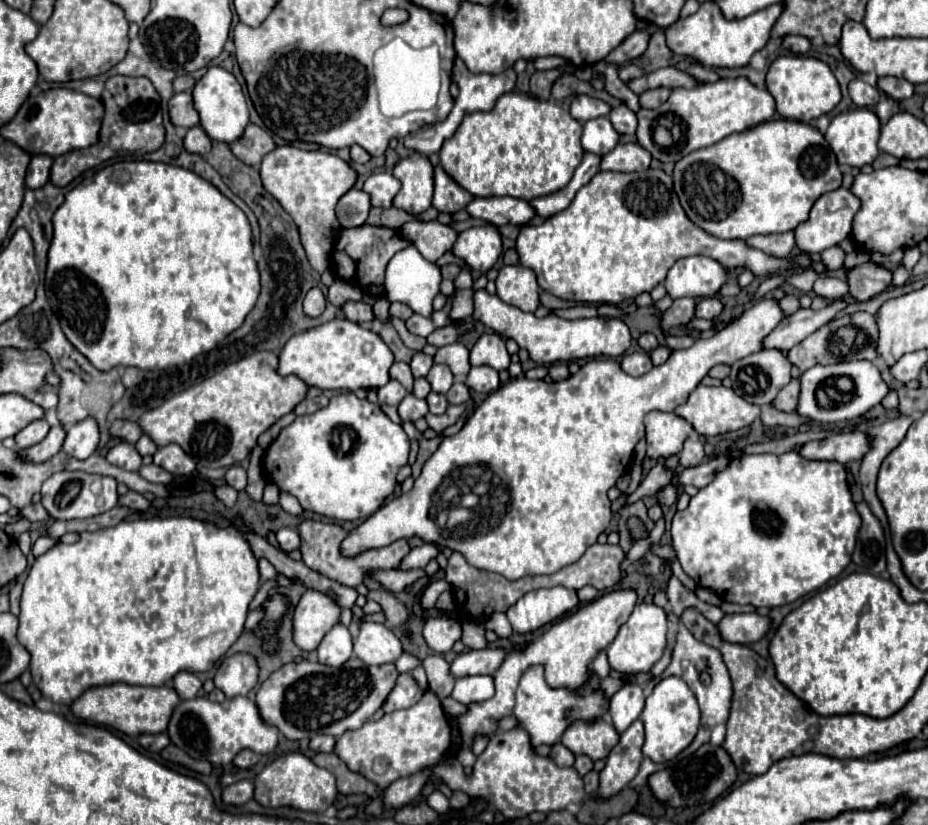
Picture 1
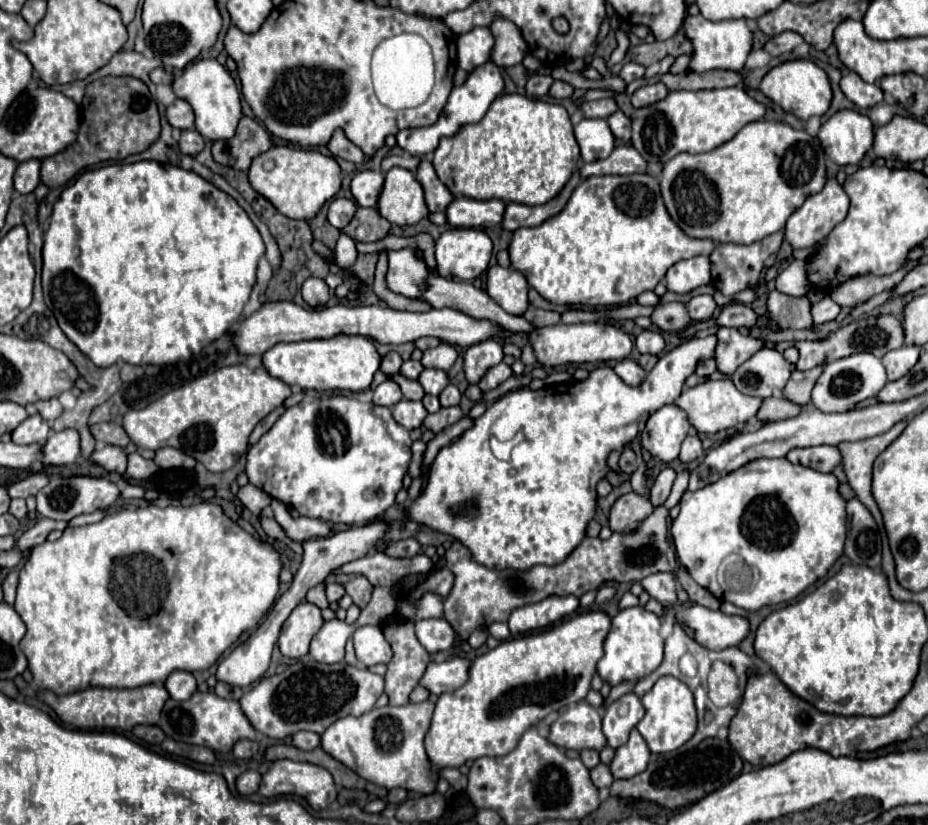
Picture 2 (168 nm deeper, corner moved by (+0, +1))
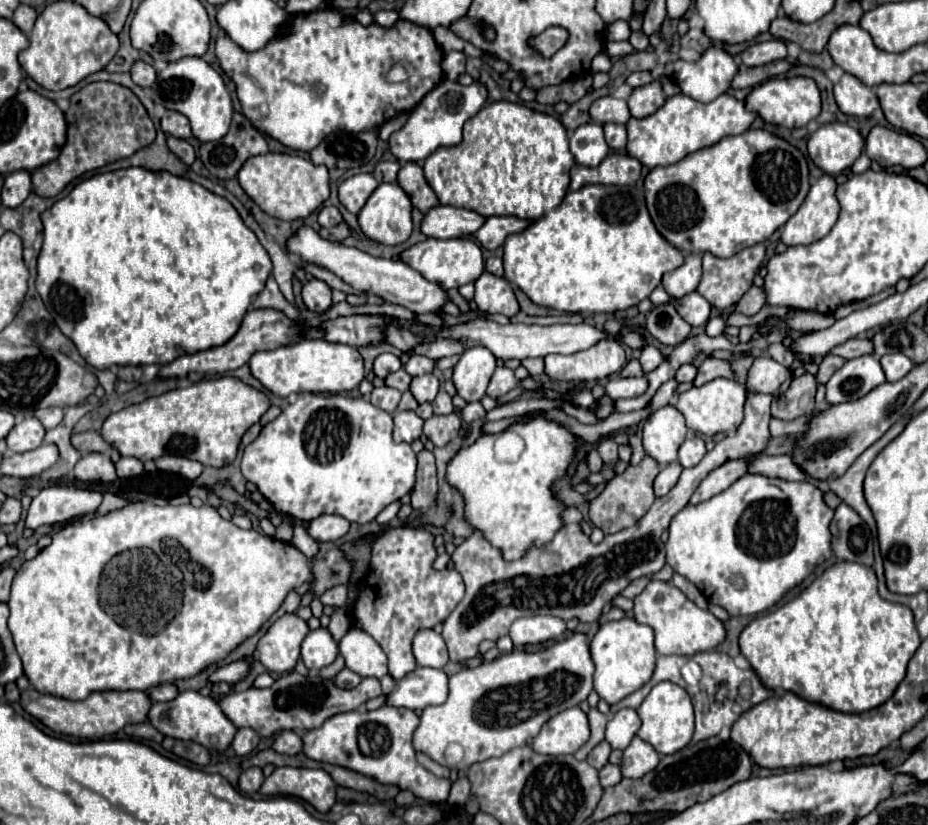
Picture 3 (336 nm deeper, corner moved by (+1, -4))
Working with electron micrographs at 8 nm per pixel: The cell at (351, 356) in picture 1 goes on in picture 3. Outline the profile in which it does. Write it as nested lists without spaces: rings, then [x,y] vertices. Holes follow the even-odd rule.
[[[323,339],[297,341],[271,351],[259,351],[249,359],[249,369],[251,375],[277,397],[289,397],[289,393],[299,391],[343,393],[355,389],[365,377],[363,359],[355,347],[329,343]]]

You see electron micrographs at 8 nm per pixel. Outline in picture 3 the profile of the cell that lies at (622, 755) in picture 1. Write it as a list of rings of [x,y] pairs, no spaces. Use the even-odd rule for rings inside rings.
[[[635,737],[631,745],[623,751],[623,763],[621,763],[623,777],[635,777],[635,779],[643,777],[645,773],[657,767],[657,761],[659,753],[653,749],[653,745]]]

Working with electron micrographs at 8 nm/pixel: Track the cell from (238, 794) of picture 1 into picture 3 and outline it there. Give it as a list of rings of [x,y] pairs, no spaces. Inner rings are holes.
[[[249,767],[249,769],[245,769],[243,773],[241,773],[241,777],[239,777],[239,787],[241,787],[241,791],[245,791],[245,793],[257,793],[259,791],[259,787],[263,785],[263,771],[261,771],[261,767]]]

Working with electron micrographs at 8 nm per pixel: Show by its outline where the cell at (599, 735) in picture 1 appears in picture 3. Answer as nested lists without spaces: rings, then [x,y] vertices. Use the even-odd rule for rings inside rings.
[[[569,707],[553,715],[541,733],[533,739],[533,749],[545,755],[567,755],[575,753],[589,739],[587,715],[579,707]]]

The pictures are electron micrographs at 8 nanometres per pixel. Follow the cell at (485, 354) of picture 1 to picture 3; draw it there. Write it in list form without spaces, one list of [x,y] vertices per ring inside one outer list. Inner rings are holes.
[[[469,347],[453,367],[453,383],[457,395],[467,403],[485,397],[489,379],[495,371],[495,357],[485,347]]]

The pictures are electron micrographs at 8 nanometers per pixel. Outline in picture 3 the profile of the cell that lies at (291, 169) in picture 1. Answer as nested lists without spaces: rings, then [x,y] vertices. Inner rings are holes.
[[[265,153],[249,157],[237,173],[245,193],[271,217],[293,221],[311,215],[329,197],[329,175],[325,165],[313,165],[309,159],[287,153]]]

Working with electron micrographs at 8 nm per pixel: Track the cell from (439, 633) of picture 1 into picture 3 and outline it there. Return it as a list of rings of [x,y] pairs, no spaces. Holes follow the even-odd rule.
[[[423,629],[413,639],[413,655],[419,667],[443,669],[449,661],[445,641],[433,629]]]

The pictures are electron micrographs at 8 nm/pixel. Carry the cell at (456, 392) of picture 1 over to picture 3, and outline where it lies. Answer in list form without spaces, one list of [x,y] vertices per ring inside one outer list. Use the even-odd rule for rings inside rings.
[[[441,389],[433,401],[433,413],[435,415],[449,415],[453,413],[453,403],[451,403],[451,397],[445,393],[445,389]]]

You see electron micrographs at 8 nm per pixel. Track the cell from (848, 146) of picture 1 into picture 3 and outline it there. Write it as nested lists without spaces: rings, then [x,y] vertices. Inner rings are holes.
[[[825,123],[807,141],[813,163],[827,175],[849,169],[863,151],[863,137],[847,123]]]

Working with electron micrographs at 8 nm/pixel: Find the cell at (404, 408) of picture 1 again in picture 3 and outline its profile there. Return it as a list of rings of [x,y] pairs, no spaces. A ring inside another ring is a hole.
[[[397,411],[397,413],[393,413],[393,421],[395,421],[393,433],[395,433],[397,441],[413,443],[415,439],[421,437],[423,419],[415,411]]]

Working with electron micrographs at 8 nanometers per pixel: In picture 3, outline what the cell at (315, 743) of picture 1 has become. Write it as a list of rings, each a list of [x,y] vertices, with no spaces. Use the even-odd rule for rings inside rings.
[[[285,731],[285,733],[277,733],[271,749],[277,753],[285,753],[285,755],[297,755],[297,753],[301,753],[303,743],[295,731]]]

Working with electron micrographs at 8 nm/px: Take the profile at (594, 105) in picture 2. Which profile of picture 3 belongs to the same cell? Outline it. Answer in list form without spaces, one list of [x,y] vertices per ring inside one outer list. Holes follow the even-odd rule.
[[[611,95],[597,99],[591,105],[589,113],[591,113],[591,119],[597,121],[597,123],[601,123],[601,125],[605,125],[605,123],[627,123],[631,119],[627,101],[615,99]]]

